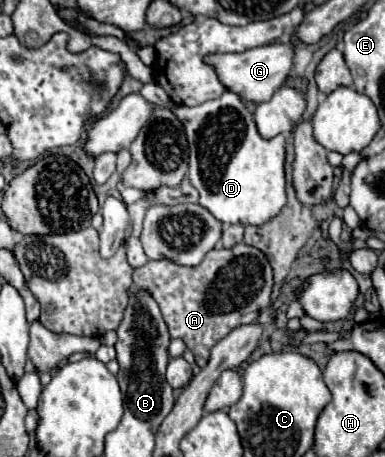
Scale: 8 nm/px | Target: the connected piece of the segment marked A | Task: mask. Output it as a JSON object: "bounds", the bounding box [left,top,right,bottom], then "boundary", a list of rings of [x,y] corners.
{"bounds":[133,242,273,368],"boundary":[[[239,242],[233,248],[213,248],[199,266],[179,266],[167,258],[151,260],[133,272],[133,282],[155,298],[171,338],[181,338],[193,352],[195,364],[203,368],[213,344],[233,328],[255,322],[259,312],[269,306],[273,270],[261,250]]]}

